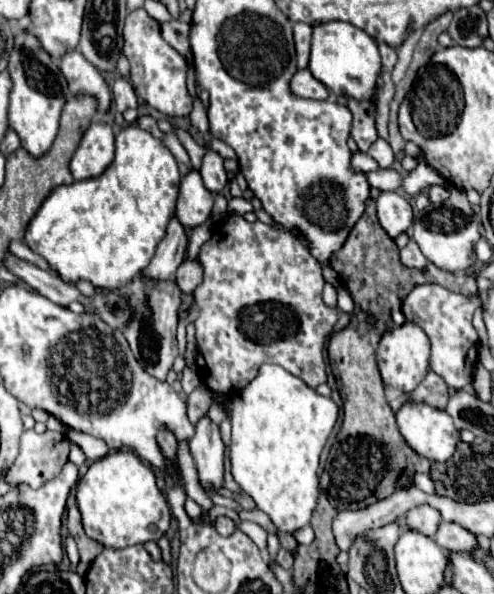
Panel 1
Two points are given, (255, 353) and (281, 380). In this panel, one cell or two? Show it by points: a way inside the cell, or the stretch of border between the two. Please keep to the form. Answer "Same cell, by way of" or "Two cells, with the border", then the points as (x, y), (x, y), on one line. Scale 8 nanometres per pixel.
Two cells, with the border (252, 378), (256, 377), (261, 365), (272, 363), (281, 365), (289, 373), (295, 374), (295, 377), (301, 379)

